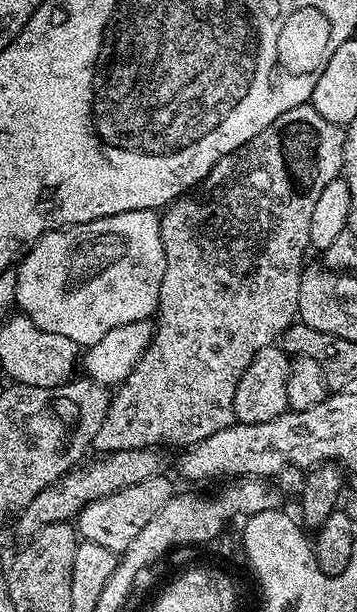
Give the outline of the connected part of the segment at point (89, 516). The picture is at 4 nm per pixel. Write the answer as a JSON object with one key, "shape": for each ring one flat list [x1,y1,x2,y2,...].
{"shape":[[163,473,154,475,137,485,129,485,125,489,114,491,111,495,87,503,77,516,78,538,93,545,105,545,105,549,116,553,123,552,133,541,133,537,137,537,137,533,141,533,141,529,145,529,145,525,149,525,149,521,153,521,153,517,157,517,157,513,161,513,161,509,165,509,165,505,171,500,172,495,176,494,177,487,174,487,165,476,166,474]]}

